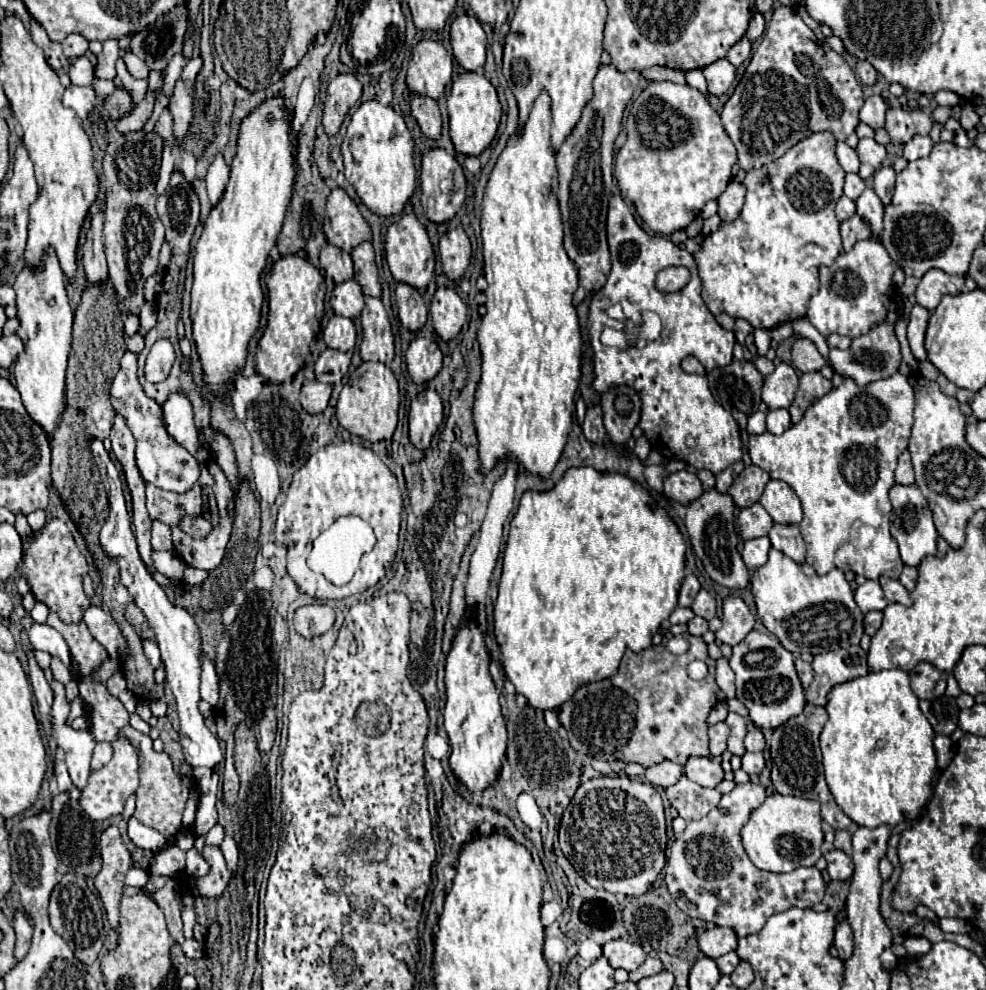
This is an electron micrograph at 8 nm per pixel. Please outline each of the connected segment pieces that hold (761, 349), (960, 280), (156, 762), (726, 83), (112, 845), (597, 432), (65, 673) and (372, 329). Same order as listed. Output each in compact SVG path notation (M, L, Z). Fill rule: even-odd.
M764 329L754 330L754 343L757 354L760 356L764 356L770 348L771 338L767 334L768 332Z
M928 271L916 289L916 303L928 309L930 313L936 309L940 299L950 292L951 295L959 294L965 284L965 278L957 275L948 275L944 271Z
M130 725L124 727L124 735L132 739L132 745L138 749L138 757L140 757L140 787L136 791L136 819L148 827L158 829L166 839L172 839L176 829L180 829L182 823L188 787L182 783L180 775L174 773L170 757L166 753L156 753L152 749L152 739L148 735L132 729Z
M726 59L714 61L712 65L704 67L702 73L708 81L708 93L716 95L716 97L724 95L730 89L730 85L734 83L734 77L736 77L736 69Z
M110 827L106 833L102 833L102 859L104 859L104 867L102 871L96 875L94 885L102 897L102 903L106 907L106 915L108 921L112 925L110 931L110 947L116 945L116 933L114 927L118 923L118 901L124 889L124 875L128 873L128 869L132 867L132 857L118 833L118 829Z
M594 405L586 411L586 419L582 423L582 429L584 429L584 435L588 441L592 443L602 443L606 439L606 431L604 431L604 425L602 425L602 409L600 405Z
M54 657L50 669L52 669L52 675L54 675L56 681L60 681L60 683L64 683L64 685L68 685L68 683L72 681L72 673L70 673L70 669L68 669L60 659Z
M366 297L366 307L362 311L360 353L364 361L380 361L384 365L390 365L394 359L394 337L388 313L376 297Z

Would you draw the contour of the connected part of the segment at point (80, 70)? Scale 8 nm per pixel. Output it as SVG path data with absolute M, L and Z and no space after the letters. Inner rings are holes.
M82 55L82 57L78 57L78 59L72 61L68 75L70 75L70 79L72 79L74 85L88 85L88 83L94 81L92 79L92 71L94 71L94 67L92 67L90 59L86 55Z

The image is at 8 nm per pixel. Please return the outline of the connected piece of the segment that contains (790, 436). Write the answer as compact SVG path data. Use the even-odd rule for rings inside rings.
M902 373L872 381L866 387L860 387L854 379L844 377L840 387L814 401L806 409L802 421L792 425L784 435L772 435L768 431L762 435L750 435L748 447L752 463L764 469L772 479L788 483L802 501L804 519L800 523L800 533L806 543L806 563L812 565L820 575L826 575L832 567L836 567L866 579L900 577L904 563L890 535L892 503L888 499L888 491L894 485L898 455L908 447L912 411L912 387Z

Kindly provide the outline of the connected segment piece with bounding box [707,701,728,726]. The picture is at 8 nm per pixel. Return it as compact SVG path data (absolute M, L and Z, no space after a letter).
M717 702L715 707L710 711L707 722L708 725L715 725L718 722L724 721L728 715L728 709L721 702Z

